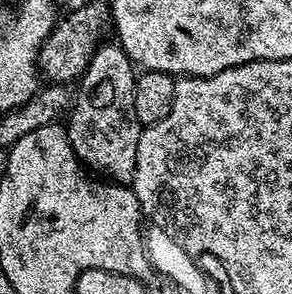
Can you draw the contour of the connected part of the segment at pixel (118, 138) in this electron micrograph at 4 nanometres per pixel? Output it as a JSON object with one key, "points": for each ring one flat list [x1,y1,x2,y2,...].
{"points":[[103,42,94,50,92,61,77,84,74,106,68,112,70,123,67,122,65,124,72,149,77,153,83,164,91,172,123,185,133,184,134,174,136,173,136,149,138,148,143,128,142,124,138,122,136,109,134,108,135,78,136,67,126,56,126,50,117,42]]}

